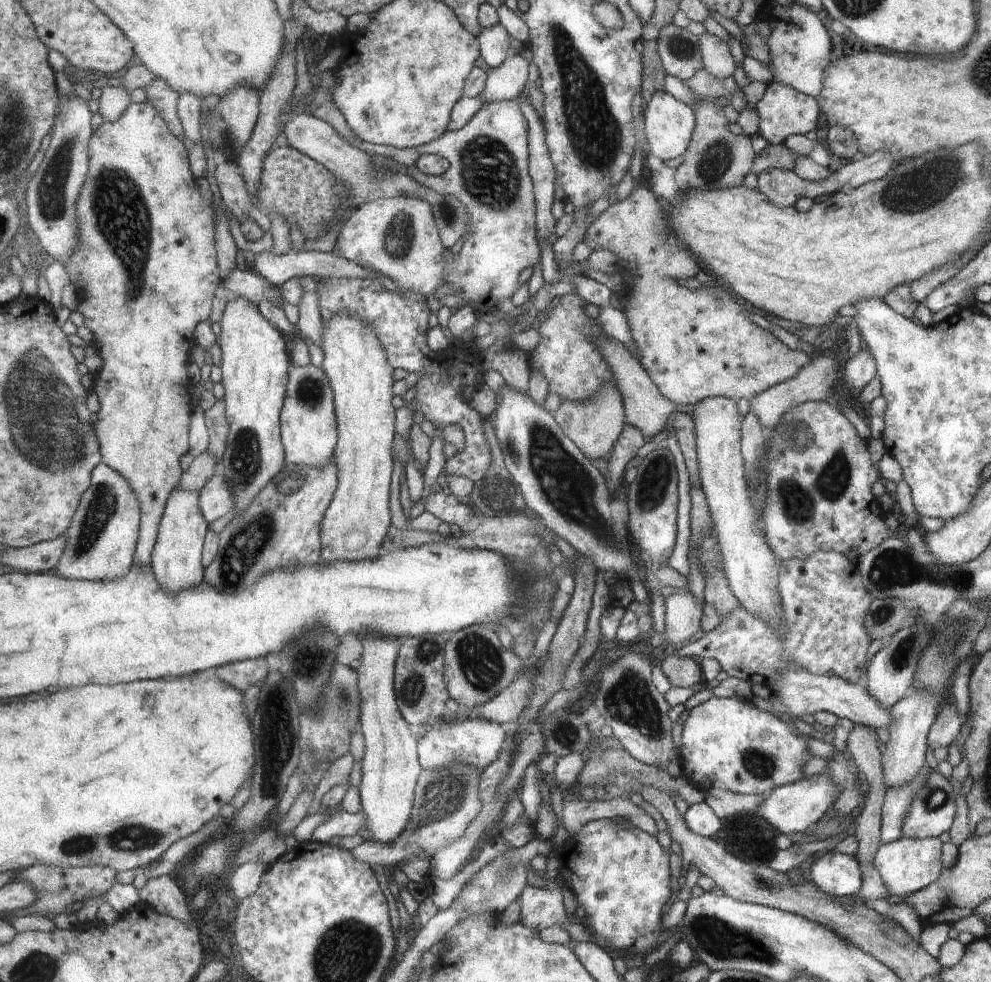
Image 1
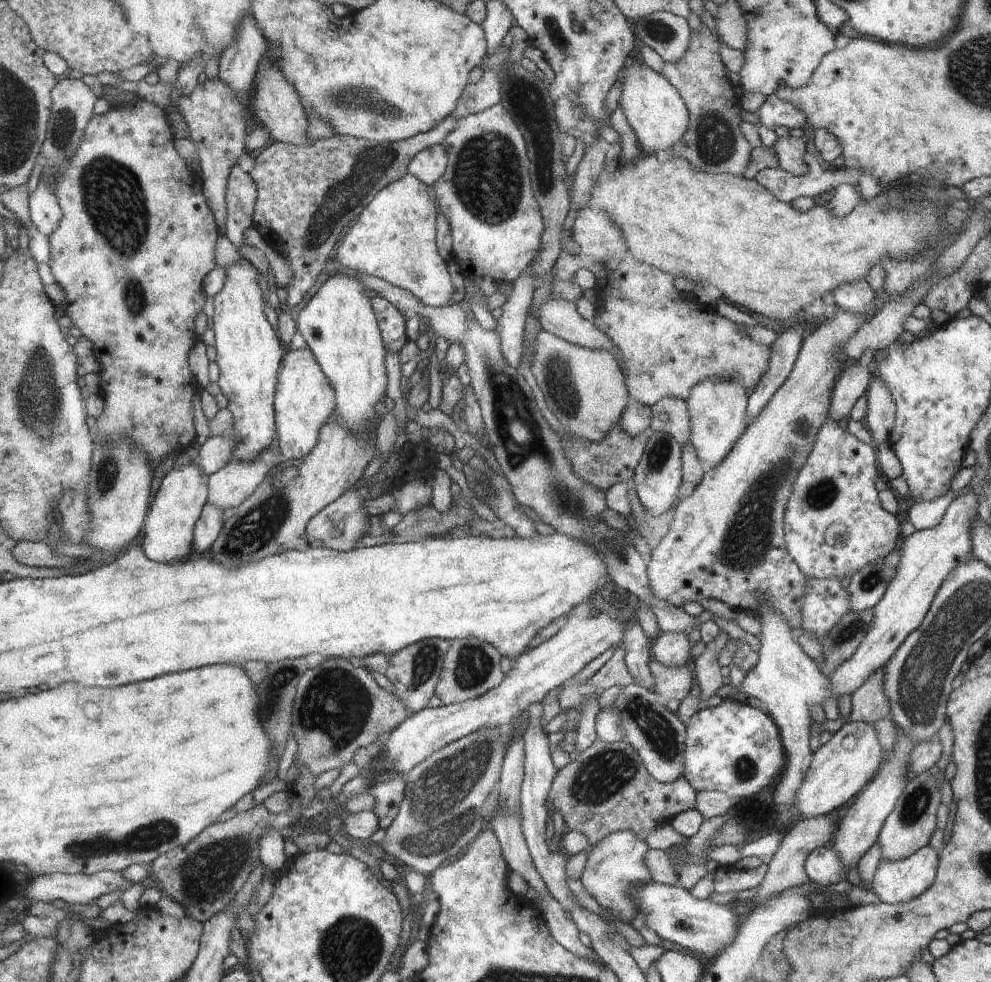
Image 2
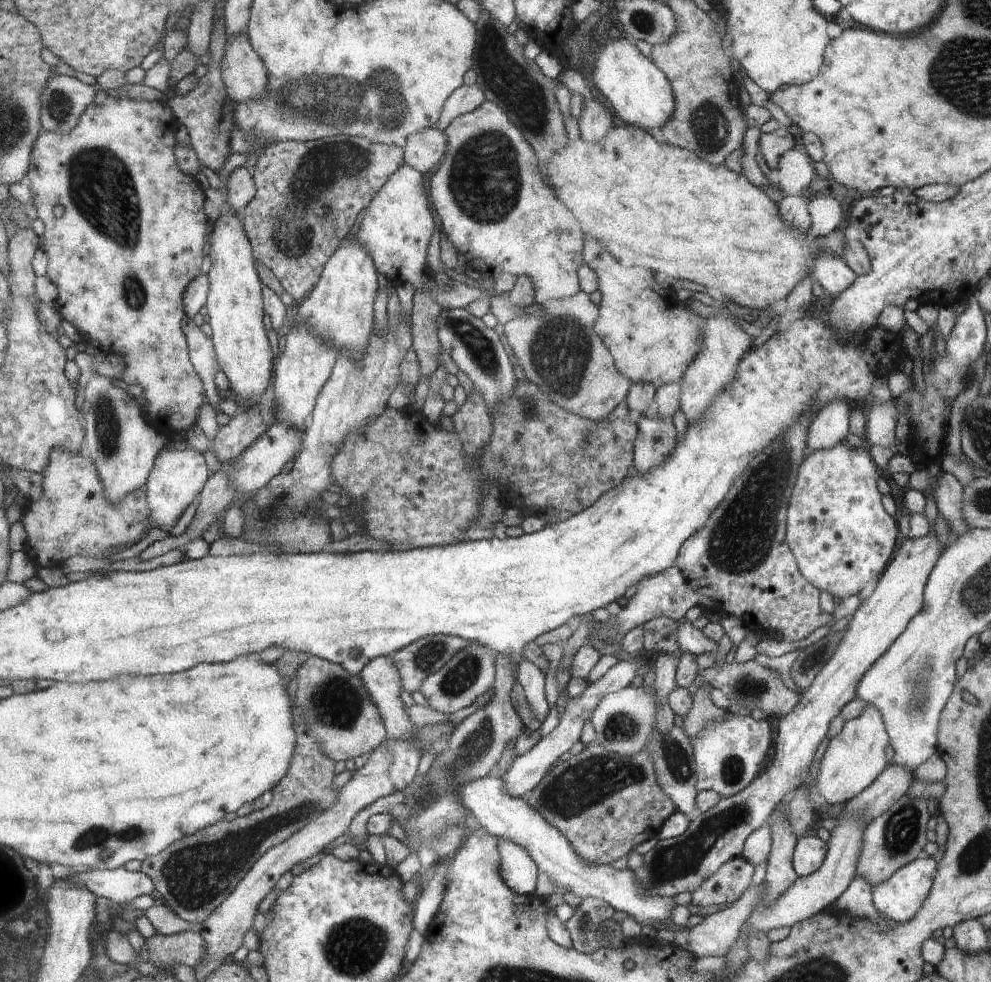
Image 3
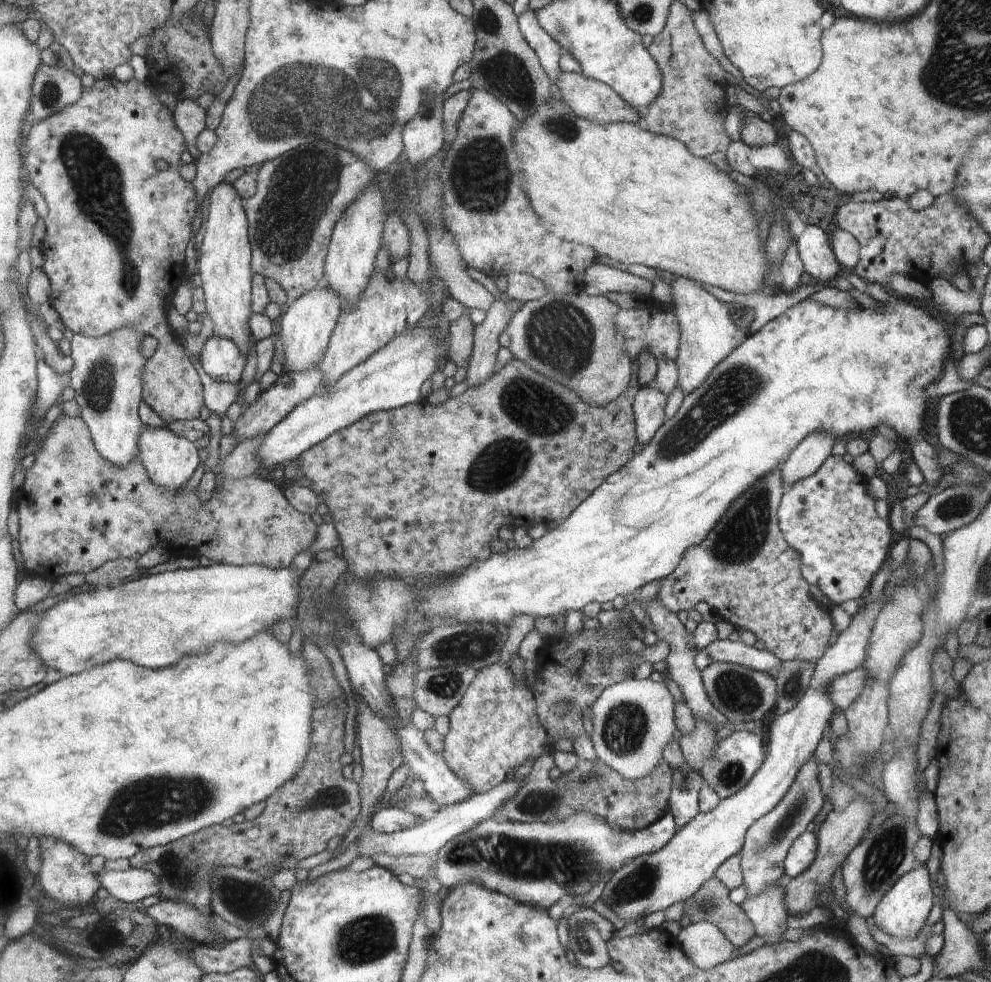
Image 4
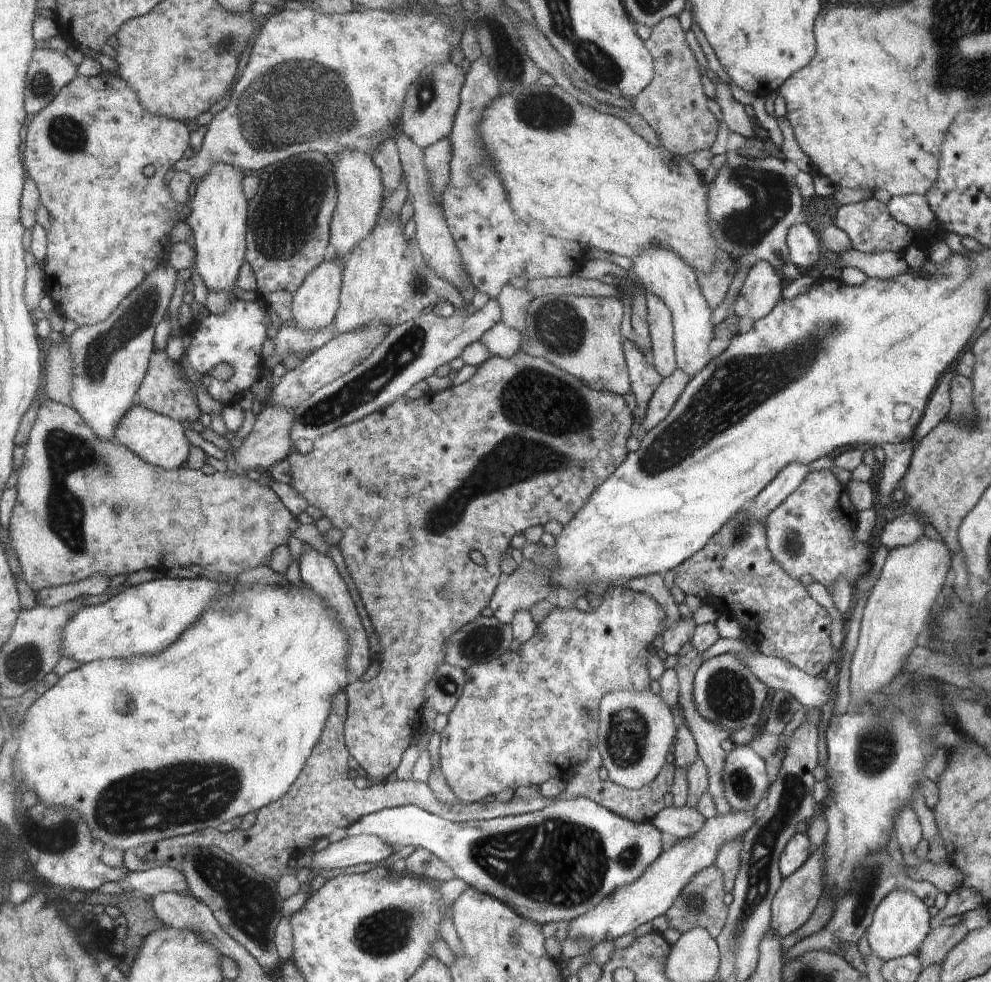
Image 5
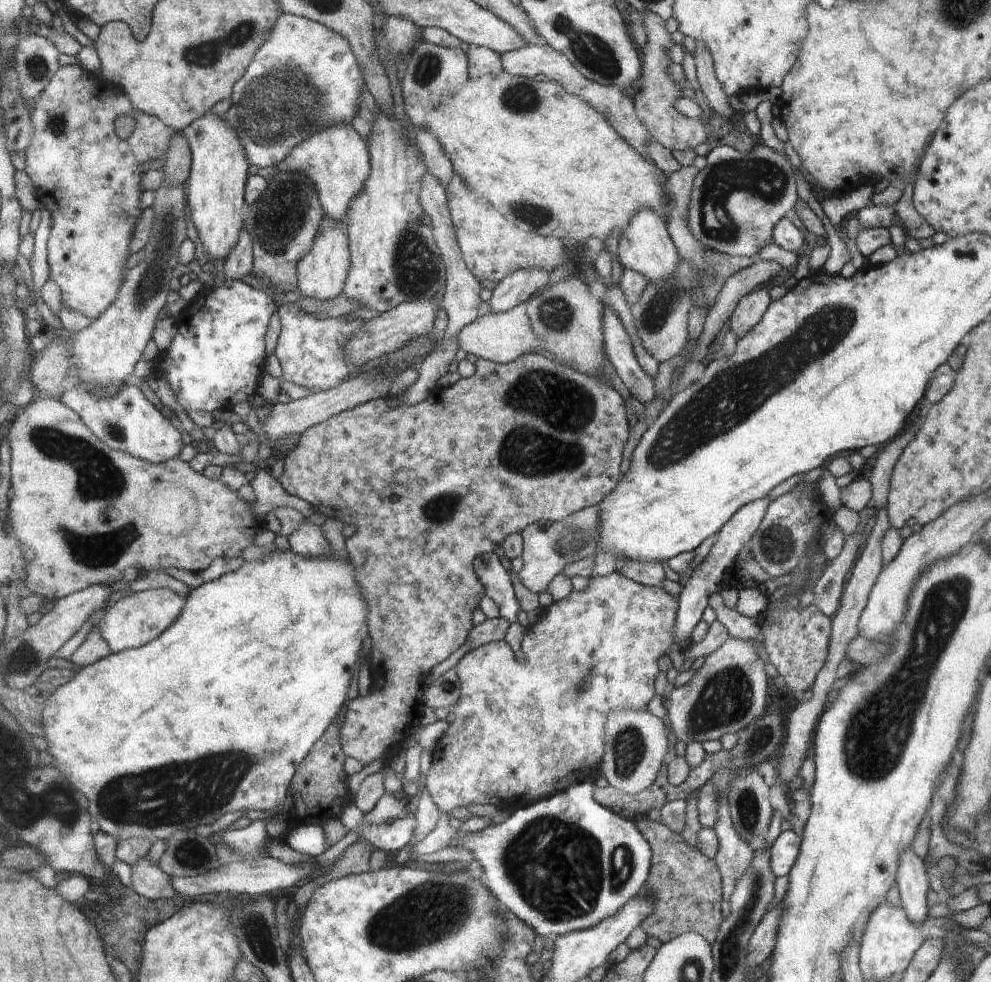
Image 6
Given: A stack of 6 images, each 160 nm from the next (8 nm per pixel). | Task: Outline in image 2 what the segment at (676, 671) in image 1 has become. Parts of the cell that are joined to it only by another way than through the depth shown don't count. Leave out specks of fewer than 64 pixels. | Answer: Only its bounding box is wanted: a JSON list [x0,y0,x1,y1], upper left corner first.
[649,661,693,701]

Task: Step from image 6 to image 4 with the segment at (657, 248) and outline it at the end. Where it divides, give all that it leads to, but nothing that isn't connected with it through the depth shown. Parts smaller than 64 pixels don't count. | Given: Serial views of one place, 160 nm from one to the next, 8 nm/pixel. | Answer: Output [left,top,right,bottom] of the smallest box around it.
[666,275,748,396]

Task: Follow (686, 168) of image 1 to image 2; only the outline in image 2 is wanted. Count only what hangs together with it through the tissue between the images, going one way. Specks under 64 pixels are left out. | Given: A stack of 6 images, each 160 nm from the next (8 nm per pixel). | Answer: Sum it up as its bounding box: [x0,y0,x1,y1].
[661,26,753,176]

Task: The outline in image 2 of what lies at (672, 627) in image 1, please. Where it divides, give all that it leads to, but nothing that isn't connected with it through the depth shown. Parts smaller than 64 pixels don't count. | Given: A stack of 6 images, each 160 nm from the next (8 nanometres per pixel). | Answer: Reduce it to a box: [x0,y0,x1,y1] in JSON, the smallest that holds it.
[648,633,691,669]

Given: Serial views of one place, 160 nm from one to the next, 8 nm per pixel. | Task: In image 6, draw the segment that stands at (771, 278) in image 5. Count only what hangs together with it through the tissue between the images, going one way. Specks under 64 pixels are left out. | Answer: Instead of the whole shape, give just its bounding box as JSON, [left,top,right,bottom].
[730,288,771,340]

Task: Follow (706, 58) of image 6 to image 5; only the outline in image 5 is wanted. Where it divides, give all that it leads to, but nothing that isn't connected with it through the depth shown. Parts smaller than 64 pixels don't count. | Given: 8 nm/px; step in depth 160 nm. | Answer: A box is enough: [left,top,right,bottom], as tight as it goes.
[714,79,754,139]

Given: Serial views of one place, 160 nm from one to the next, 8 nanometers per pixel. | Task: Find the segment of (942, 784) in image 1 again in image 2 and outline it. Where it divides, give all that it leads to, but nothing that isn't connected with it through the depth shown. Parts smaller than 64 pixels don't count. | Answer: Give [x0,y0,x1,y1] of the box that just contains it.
[877,773,941,861]

